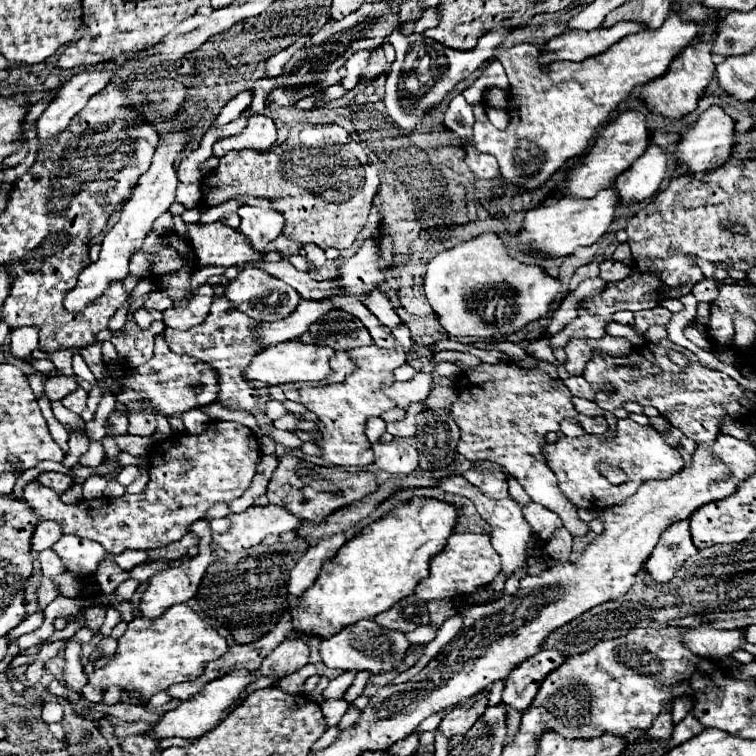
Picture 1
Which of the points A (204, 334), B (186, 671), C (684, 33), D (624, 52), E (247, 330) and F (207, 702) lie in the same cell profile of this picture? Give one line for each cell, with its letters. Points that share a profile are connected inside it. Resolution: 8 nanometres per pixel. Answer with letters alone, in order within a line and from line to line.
A E
B
C D
F

